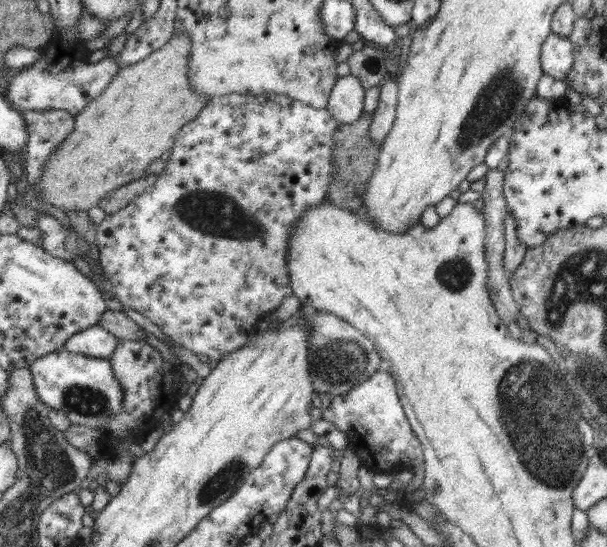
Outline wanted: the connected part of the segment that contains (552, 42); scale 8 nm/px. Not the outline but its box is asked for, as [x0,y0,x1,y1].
[541,33,574,80]

